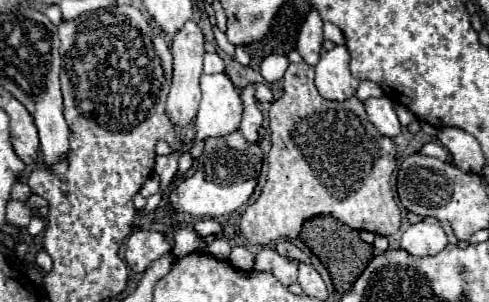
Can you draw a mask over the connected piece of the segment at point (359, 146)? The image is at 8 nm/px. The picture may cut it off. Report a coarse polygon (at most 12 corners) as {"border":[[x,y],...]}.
{"border":[[290,64],[268,180],[240,232],[296,238],[330,214],[394,236],[396,144],[354,96]]}

